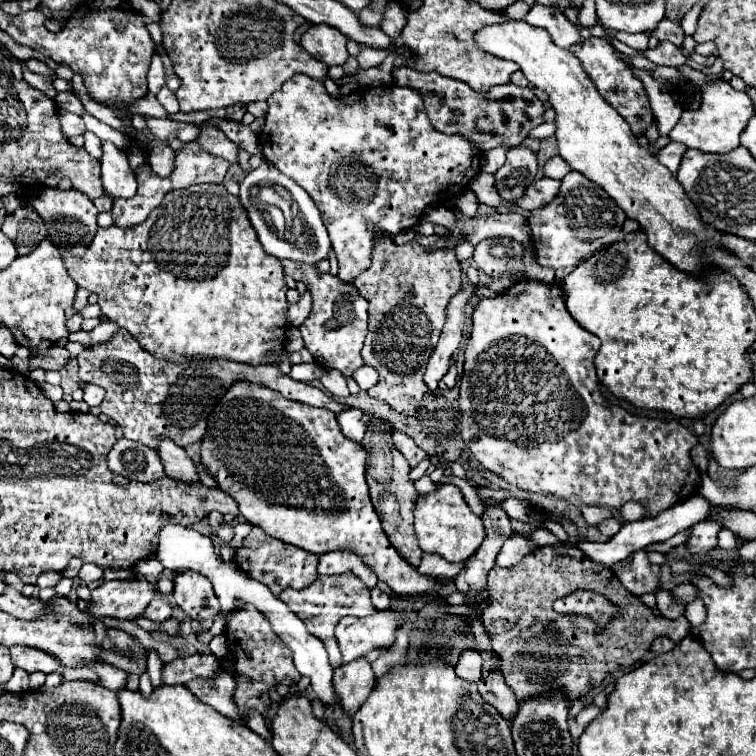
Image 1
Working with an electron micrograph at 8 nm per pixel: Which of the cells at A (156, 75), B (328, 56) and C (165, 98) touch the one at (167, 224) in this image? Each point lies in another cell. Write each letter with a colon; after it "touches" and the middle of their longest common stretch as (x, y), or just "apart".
A: apart
B: apart
C: apart

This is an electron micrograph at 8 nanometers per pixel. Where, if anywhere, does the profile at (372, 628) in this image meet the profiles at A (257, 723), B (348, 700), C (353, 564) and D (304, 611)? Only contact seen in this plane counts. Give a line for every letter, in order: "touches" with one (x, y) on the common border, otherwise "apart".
A: apart
B: touches (354, 659)
C: apart
D: touches (335, 629)

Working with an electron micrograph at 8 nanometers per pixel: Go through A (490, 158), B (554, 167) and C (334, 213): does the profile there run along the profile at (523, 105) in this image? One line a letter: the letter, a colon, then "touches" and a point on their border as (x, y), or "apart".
A: touches (496, 147)
B: apart
C: touches (432, 123)

